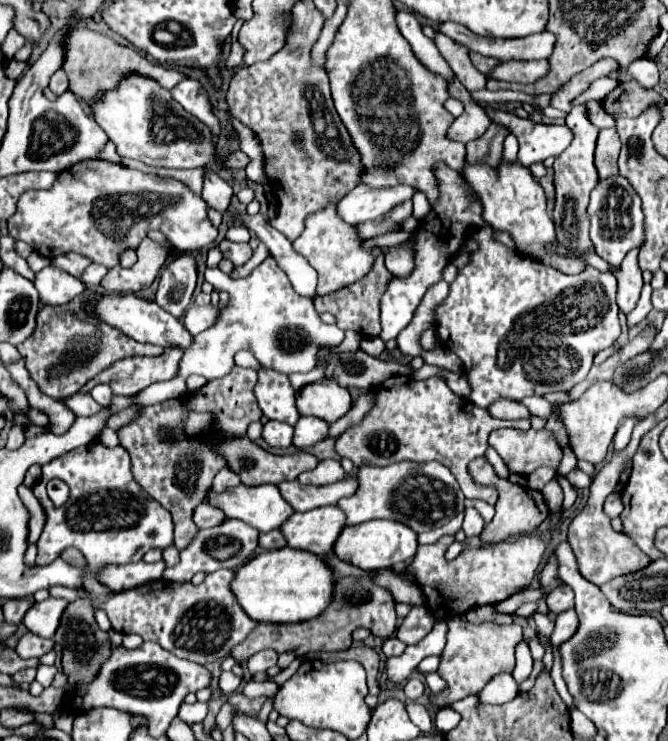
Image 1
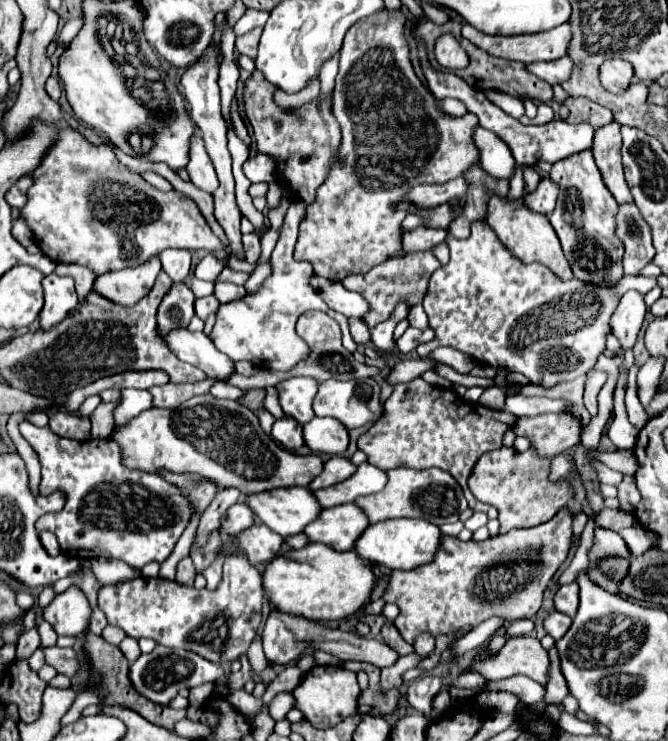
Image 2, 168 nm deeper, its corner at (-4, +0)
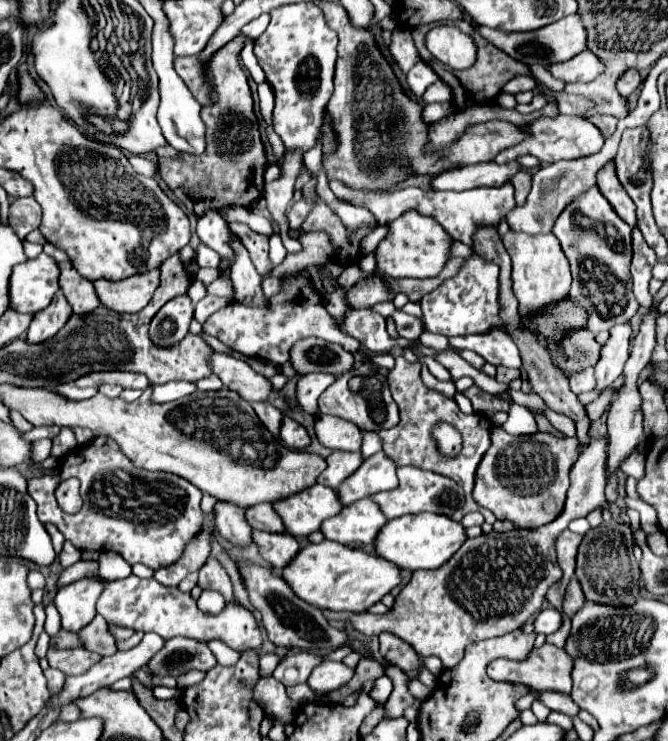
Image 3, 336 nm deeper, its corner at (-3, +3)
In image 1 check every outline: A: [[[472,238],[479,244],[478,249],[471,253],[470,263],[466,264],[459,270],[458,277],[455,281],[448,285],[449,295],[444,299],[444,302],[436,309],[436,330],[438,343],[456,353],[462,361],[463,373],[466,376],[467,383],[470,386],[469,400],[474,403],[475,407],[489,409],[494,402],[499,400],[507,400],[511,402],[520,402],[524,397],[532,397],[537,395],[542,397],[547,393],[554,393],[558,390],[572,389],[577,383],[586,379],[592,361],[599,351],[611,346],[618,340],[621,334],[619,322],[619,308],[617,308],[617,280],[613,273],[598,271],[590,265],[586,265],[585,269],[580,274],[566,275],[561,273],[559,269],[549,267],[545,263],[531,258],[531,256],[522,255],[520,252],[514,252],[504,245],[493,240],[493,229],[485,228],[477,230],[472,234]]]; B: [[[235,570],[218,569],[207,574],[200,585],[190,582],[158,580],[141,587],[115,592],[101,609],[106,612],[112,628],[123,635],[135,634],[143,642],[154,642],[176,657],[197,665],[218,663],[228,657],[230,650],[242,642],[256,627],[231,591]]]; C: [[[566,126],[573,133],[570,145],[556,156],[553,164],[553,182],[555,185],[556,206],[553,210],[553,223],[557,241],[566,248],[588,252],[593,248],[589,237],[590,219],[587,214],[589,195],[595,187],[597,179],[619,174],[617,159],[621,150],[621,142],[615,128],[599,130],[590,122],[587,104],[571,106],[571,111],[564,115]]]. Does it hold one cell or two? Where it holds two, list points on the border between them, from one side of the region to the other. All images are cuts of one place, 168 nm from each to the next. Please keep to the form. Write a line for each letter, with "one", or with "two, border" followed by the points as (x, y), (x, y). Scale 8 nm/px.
A: one
B: one
C: two, border (599, 130), (593, 155), (594, 166), (599, 177)

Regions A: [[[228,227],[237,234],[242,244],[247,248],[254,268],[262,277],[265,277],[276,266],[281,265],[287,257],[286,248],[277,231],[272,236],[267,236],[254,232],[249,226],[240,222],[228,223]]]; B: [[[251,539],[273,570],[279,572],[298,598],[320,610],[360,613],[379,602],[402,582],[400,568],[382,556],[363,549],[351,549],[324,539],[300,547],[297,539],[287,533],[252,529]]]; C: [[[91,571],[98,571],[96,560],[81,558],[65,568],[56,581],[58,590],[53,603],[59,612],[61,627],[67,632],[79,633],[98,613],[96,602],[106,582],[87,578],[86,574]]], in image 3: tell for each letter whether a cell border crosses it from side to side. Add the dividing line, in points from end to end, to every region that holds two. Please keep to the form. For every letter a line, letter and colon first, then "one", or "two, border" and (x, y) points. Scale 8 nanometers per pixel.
A: two, border (270, 236), (268, 238), (267, 256), (271, 269)
B: two, border (300, 547), (290, 562), (279, 572)
C: two, border (85, 577), (80, 577), (58, 589)

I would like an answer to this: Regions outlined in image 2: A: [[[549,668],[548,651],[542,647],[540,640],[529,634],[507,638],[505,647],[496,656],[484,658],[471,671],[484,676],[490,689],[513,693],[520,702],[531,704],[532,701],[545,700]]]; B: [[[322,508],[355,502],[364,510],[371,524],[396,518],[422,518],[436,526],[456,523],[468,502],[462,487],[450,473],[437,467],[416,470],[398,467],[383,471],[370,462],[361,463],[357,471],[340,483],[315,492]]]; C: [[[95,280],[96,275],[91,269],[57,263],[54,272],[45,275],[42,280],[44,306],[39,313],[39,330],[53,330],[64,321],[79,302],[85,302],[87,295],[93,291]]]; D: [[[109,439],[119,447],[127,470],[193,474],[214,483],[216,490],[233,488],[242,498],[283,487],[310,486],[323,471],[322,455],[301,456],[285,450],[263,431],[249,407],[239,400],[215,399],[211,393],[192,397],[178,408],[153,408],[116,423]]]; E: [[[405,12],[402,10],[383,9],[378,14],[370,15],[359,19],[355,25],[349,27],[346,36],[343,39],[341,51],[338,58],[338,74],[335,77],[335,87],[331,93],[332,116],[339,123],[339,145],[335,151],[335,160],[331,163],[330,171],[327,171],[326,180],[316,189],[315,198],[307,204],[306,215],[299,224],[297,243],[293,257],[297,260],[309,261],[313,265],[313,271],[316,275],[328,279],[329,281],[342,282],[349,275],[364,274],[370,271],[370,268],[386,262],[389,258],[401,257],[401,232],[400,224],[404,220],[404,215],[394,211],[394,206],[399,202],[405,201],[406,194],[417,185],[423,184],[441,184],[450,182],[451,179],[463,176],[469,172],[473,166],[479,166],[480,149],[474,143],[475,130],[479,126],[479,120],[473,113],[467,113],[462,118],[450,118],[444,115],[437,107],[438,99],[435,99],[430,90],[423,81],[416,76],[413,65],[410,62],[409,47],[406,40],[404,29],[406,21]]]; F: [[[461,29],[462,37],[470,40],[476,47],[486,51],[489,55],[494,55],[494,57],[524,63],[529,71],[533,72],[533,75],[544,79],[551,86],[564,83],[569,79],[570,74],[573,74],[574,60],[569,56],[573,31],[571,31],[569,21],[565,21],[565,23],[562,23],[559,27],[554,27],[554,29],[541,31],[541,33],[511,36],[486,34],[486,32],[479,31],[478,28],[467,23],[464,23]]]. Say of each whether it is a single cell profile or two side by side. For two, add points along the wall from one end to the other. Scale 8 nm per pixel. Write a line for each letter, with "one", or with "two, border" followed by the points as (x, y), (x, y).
A: two, border (487, 680), (524, 675), (544, 686)
B: two, border (387, 472), (387, 481), (381, 490), (362, 495), (355, 502)
C: two, border (52, 272), (68, 275), (73, 280), (74, 293), (79, 301)
D: one
E: one
F: two, border (568, 54), (553, 60), (530, 62), (527, 66)

